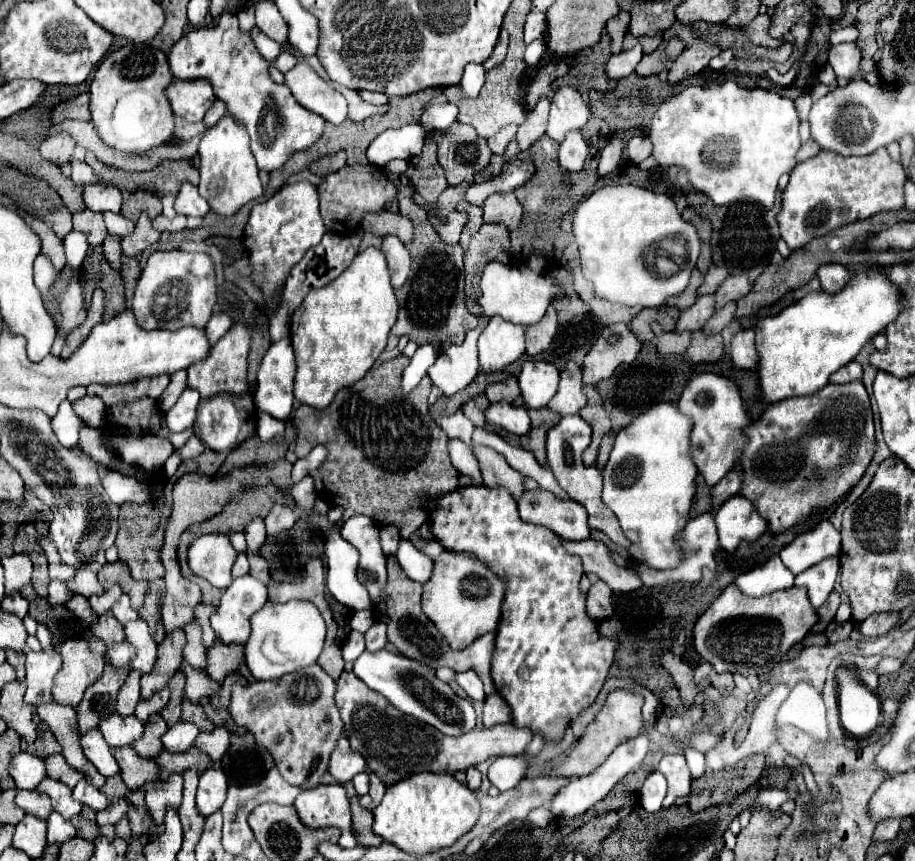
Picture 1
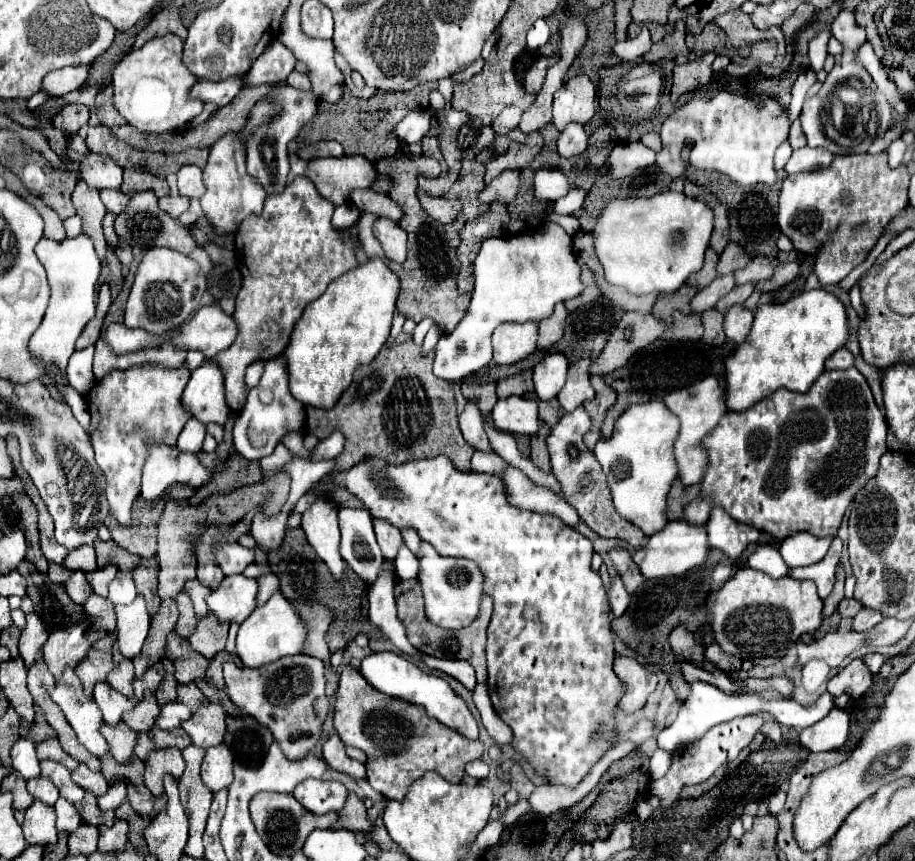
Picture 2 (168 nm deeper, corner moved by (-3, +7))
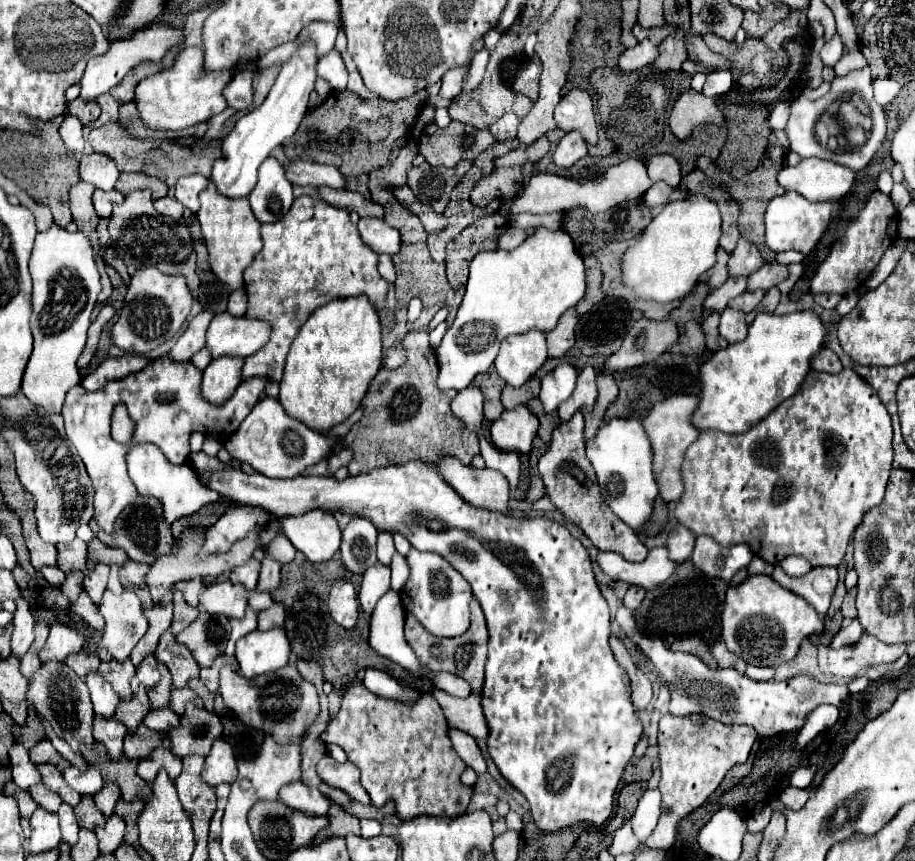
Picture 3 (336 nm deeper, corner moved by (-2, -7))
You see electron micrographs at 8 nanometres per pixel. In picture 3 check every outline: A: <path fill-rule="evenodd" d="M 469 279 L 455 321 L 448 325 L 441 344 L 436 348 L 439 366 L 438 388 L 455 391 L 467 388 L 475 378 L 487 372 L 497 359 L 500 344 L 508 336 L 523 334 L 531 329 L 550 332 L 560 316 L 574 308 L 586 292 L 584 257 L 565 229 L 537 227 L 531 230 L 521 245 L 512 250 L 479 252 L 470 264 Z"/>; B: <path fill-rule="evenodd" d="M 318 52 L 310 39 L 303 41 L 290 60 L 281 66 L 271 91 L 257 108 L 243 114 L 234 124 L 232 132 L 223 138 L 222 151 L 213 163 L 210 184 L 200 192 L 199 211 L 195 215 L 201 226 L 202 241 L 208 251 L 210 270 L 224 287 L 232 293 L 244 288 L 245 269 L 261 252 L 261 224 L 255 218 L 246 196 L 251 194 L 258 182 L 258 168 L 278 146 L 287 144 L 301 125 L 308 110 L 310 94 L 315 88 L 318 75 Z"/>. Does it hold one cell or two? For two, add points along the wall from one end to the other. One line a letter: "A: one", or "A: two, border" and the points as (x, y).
A: one
B: two, border (210, 182), (223, 195), (235, 198), (246, 197)

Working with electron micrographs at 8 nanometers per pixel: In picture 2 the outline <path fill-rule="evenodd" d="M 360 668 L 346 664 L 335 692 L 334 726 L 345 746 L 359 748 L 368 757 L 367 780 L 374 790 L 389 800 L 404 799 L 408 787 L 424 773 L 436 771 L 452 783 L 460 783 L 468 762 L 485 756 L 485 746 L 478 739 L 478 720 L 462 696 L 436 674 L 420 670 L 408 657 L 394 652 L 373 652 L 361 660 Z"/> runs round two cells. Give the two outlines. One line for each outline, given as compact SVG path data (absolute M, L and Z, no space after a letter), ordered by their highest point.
M391 651L373 652L370 655L366 655L361 662L362 664L358 668L359 672L368 681L368 684L379 692L423 706L426 714L434 721L456 730L457 733L463 734L466 738L479 738L478 720L473 712L470 711L468 704L464 701L465 699L456 694L444 678L436 674L426 674L424 670L420 670L414 662L411 662L408 657L399 656L399 654Z
M351 664L344 666L334 696L336 733L345 746L359 748L368 757L367 780L389 800L404 799L408 787L429 771L438 772L452 783L460 783L466 764L485 756L485 746L480 739L466 738L434 721L423 706L379 692Z

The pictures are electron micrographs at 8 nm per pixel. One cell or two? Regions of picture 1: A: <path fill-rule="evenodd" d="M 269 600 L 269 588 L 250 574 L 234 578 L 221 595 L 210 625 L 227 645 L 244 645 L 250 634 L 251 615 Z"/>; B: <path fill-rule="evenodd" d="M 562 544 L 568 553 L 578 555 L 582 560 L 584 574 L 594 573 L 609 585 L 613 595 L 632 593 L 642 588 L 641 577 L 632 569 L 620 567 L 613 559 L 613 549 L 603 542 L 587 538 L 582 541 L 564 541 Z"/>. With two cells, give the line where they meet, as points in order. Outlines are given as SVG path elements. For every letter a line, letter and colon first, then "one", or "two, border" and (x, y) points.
A: one
B: one

